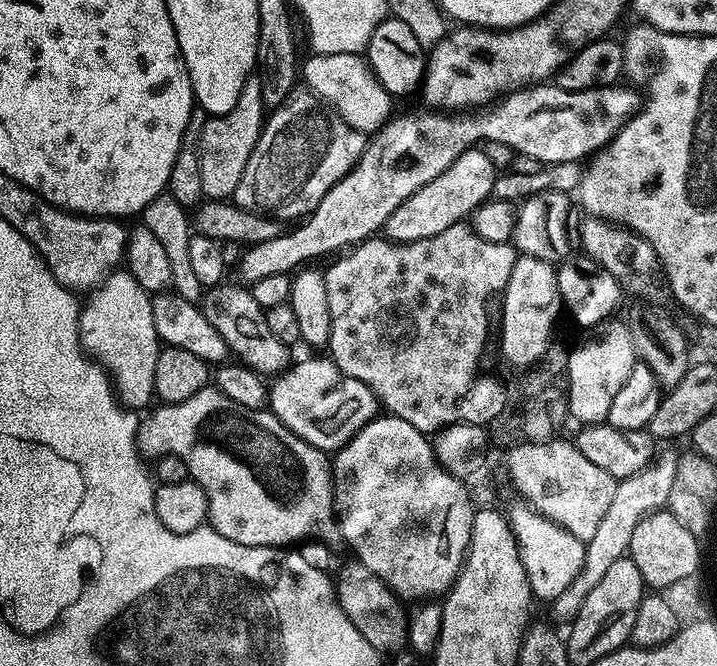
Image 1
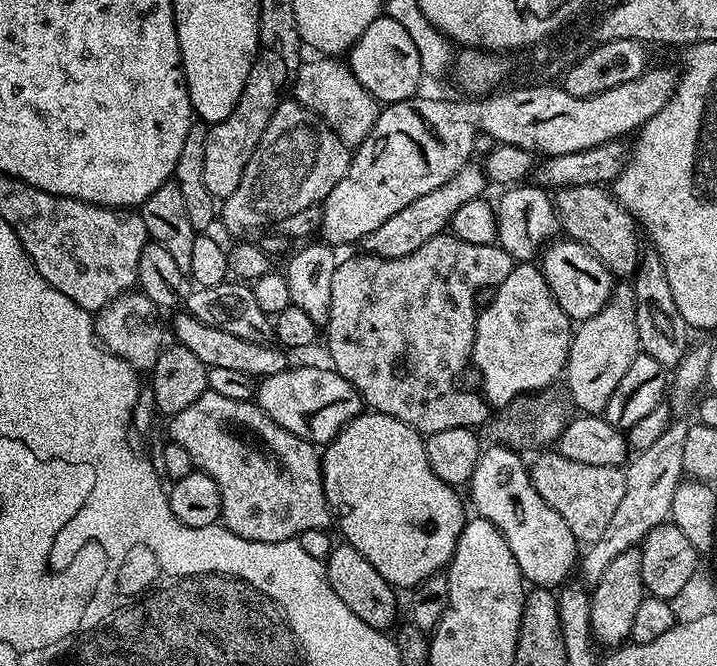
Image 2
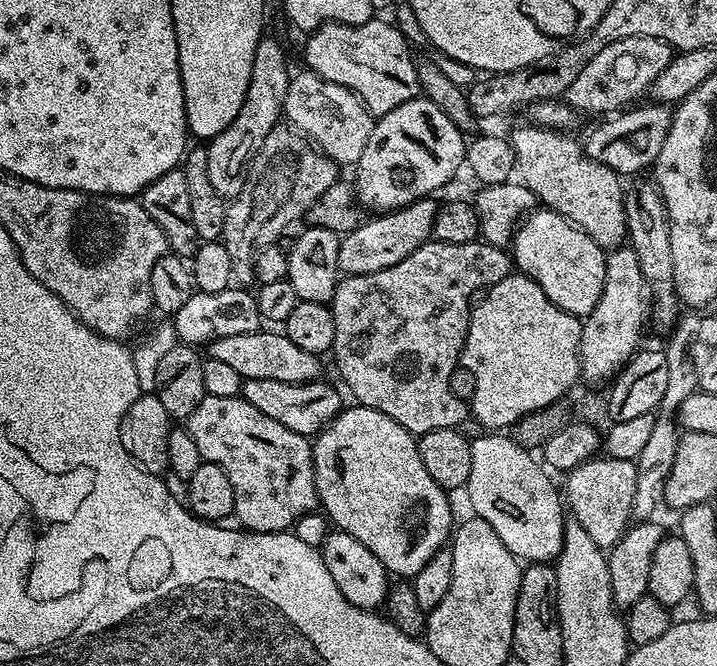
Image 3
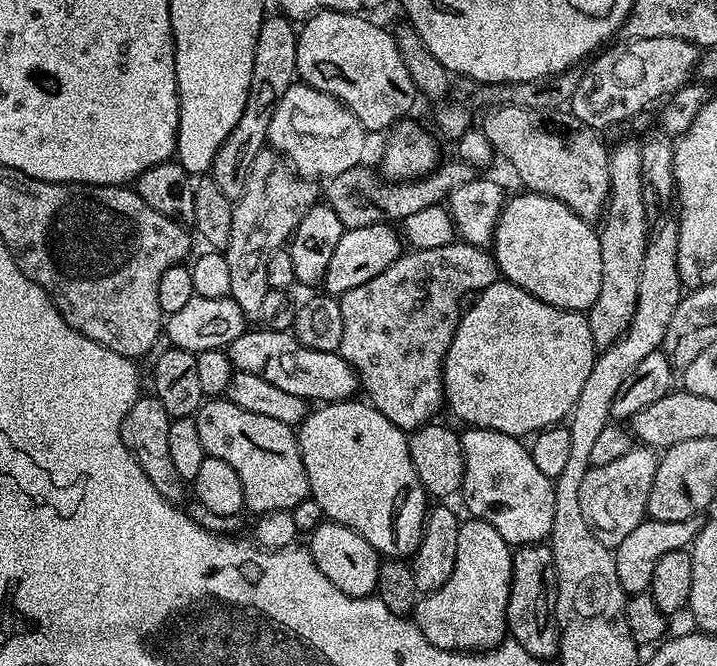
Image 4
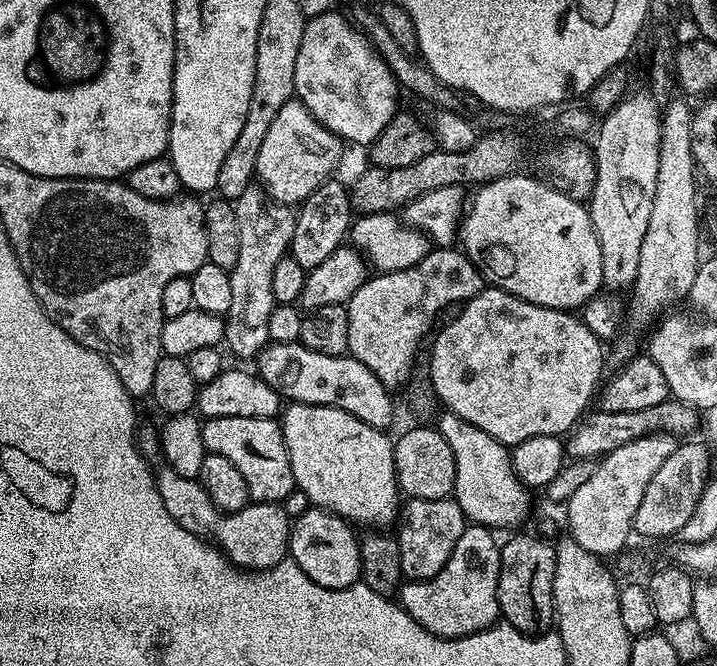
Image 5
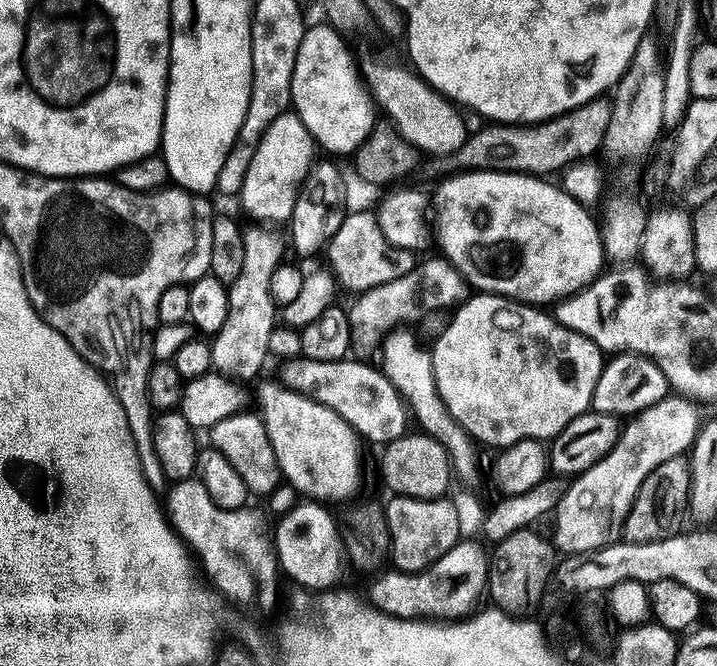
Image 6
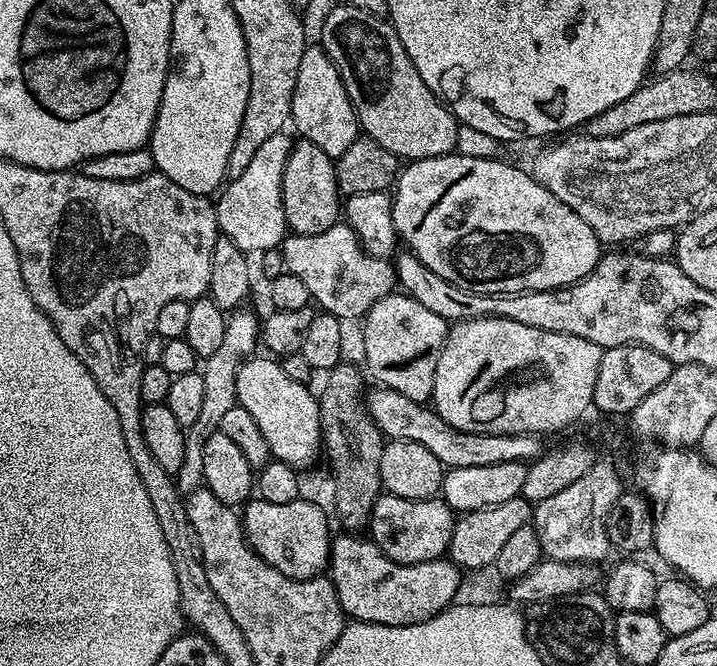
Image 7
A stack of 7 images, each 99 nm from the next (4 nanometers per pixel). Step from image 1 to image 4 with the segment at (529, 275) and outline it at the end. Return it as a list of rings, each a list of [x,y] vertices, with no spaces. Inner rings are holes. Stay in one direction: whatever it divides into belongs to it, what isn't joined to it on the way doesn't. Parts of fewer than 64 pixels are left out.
[[[498,278],[490,286],[480,289],[472,302],[473,304],[469,308],[467,305],[463,309],[460,320],[456,323],[456,333],[450,342],[450,350],[444,359],[444,398],[447,407],[449,409],[452,407],[453,414],[458,419],[465,420],[465,425],[474,428],[489,428],[495,432],[517,438],[525,438],[524,436],[528,435],[528,437],[531,437],[535,433],[544,431],[545,428],[559,425],[571,413],[572,407],[578,402],[578,394],[582,394],[582,386],[586,383],[586,378],[590,378],[590,370],[594,366],[598,355],[596,343],[590,334],[587,315],[580,310],[550,306],[503,278]]]

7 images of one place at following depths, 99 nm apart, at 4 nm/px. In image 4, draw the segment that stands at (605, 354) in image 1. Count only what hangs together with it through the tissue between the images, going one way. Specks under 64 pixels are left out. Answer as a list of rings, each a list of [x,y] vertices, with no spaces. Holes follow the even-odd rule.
[[[635,143],[613,147],[608,157],[608,169],[612,189],[608,191],[608,203],[598,224],[602,290],[598,290],[598,298],[586,312],[590,334],[600,350],[619,340],[634,318],[638,306],[638,278],[642,278],[642,258],[650,234],[639,147]]]

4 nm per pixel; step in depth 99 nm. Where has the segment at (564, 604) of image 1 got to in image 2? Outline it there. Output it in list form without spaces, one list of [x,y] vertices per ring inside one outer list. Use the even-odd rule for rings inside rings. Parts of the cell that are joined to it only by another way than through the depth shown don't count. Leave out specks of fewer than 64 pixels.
[[[673,418],[666,430],[662,430],[662,435],[654,441],[654,446],[635,453],[627,461],[624,468],[626,494],[622,494],[622,502],[619,503],[618,510],[614,510],[614,518],[610,518],[606,534],[602,534],[598,542],[587,545],[578,560],[579,571],[582,570],[588,575],[589,585],[596,585],[598,578],[606,574],[610,562],[614,562],[618,554],[636,548],[646,538],[646,534],[654,530],[654,526],[665,523],[671,517],[674,490],[681,484],[685,475],[682,450],[686,447],[689,427],[689,421]]]

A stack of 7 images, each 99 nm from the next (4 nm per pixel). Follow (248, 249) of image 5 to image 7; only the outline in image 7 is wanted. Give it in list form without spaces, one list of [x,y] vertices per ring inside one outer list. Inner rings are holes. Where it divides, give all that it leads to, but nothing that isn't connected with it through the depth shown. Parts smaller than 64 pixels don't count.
[[[236,310],[227,317],[228,325],[226,334],[222,334],[222,346],[218,346],[215,354],[210,354],[203,361],[202,375],[204,378],[204,393],[202,394],[202,410],[198,414],[197,421],[193,422],[184,434],[186,454],[182,458],[182,466],[174,473],[175,486],[181,493],[187,494],[196,491],[204,482],[202,470],[202,450],[206,446],[206,438],[210,434],[219,432],[222,417],[237,407],[236,399],[236,375],[244,365],[245,360],[253,355],[252,352],[262,340],[262,320],[258,315],[245,310]]]

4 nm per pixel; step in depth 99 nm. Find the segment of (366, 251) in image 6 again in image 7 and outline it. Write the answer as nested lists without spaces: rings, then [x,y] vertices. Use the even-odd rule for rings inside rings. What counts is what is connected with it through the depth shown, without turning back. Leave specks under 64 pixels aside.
[[[337,222],[322,234],[289,235],[283,241],[283,252],[283,267],[305,282],[311,299],[320,303],[323,311],[334,314],[341,322],[367,317],[374,302],[397,287],[395,267],[387,259],[364,251],[356,231],[347,222]]]

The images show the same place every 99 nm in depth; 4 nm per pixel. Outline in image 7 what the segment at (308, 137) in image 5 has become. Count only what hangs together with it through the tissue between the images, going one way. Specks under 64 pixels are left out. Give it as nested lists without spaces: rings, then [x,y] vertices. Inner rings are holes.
[[[287,131],[270,134],[270,138],[266,138],[266,142],[262,142],[260,149],[254,153],[254,158],[246,166],[245,172],[239,178],[231,180],[219,193],[220,200],[215,201],[219,231],[246,254],[268,252],[271,248],[279,249],[285,239],[282,178],[294,143],[293,137],[288,135]]]

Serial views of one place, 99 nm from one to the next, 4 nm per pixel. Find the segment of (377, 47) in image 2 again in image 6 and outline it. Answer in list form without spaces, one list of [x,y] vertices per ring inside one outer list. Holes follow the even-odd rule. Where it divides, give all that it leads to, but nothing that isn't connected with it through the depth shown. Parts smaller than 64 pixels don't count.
[[[320,22],[307,29],[302,38],[302,46],[298,46],[298,58],[294,62],[294,78],[292,79],[292,103],[291,111],[306,126],[306,130],[311,134],[313,141],[321,149],[324,148],[333,157],[344,156],[355,153],[358,146],[372,132],[377,123],[377,109],[374,101],[368,95],[367,87],[362,83],[362,77],[358,71],[357,61],[348,53],[348,48],[344,45],[345,37],[340,32],[329,26],[327,23]]]

